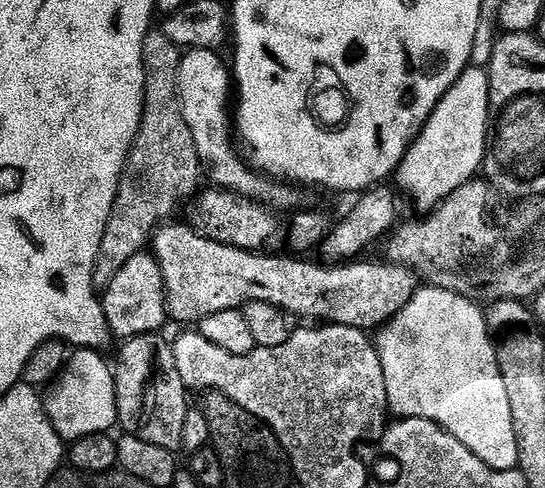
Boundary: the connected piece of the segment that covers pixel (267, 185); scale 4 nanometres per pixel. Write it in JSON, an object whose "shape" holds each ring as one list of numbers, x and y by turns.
{"shape":[[192,48,184,51,177,73,181,110,185,114,185,122,189,122,189,130,193,134,197,154,209,173,209,180,211,176,210,183,222,188,224,192,236,192,238,196,246,196,248,200,262,202,275,210,291,207,294,209,296,207,294,187,284,186,282,183,264,178,245,163,242,155,239,157,231,149,233,116,229,109,233,104,233,76,228,65,227,68,223,65,219,55,218,51,209,48]]}

